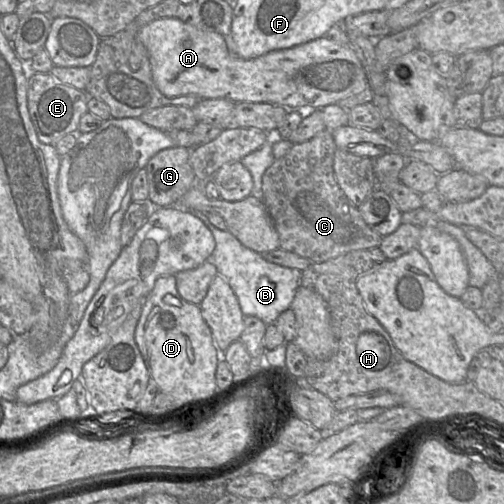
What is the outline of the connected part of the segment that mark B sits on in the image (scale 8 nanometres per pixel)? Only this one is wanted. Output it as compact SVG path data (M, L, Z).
M189 211L211 231L216 245L210 261L216 266L218 275L222 276L232 288L244 316L255 316L266 325L270 325L282 312L291 309L297 289L301 286L301 271L266 261L261 254L244 246L228 230L219 230L212 225L206 213Z

